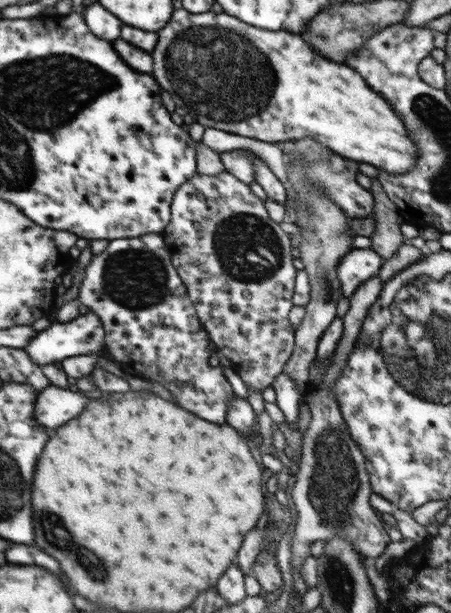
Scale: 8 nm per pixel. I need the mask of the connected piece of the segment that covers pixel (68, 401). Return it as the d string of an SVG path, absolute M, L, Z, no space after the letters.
M50 384L37 396L36 412L33 417L43 427L59 428L71 418L79 416L91 400L83 393Z

